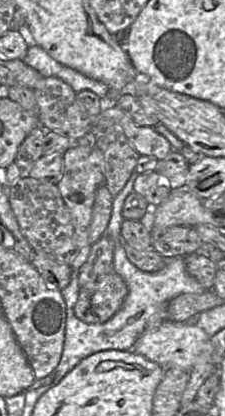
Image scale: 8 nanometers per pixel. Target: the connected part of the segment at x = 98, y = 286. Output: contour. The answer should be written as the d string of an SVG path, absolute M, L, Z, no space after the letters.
M111 271L79 289L74 313L85 323L104 323L121 308L127 294L124 279Z

